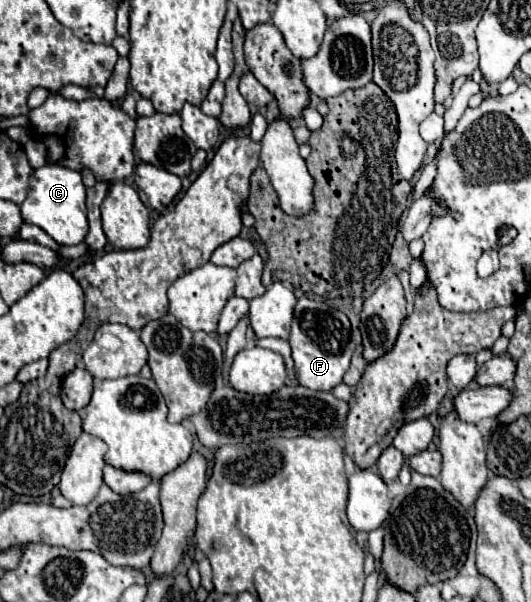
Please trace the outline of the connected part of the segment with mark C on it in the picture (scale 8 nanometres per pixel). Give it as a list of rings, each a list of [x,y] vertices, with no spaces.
[[[45,164],[31,176],[31,186],[25,202],[21,204],[21,216],[27,224],[35,224],[45,230],[57,244],[73,246],[81,244],[87,236],[87,206],[85,186],[81,174],[59,164]]]

